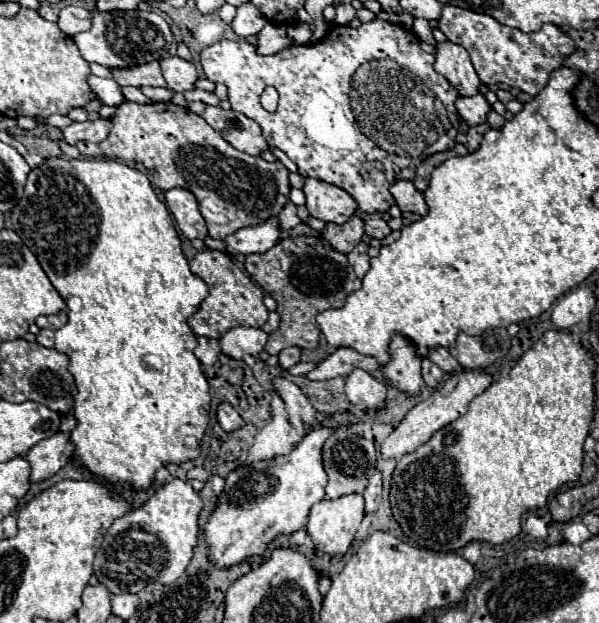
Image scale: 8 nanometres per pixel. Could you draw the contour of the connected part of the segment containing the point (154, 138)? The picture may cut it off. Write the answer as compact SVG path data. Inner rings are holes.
M126 101L124 105L120 105L114 111L110 123L112 123L110 133L102 143L86 143L86 141L76 143L80 155L134 161L134 163L144 165L152 173L154 187L158 187L162 191L168 191L172 187L180 187L180 189L194 193L200 213L202 213L206 227L208 227L208 235L212 239L224 239L226 235L236 233L242 227L260 225L260 223L268 221L270 217L276 217L284 209L284 205L288 203L288 193L290 193L288 169L280 161L268 163L262 157L252 157L248 153L234 149L200 115L192 113L186 107L178 107L174 103L138 105L132 101Z

